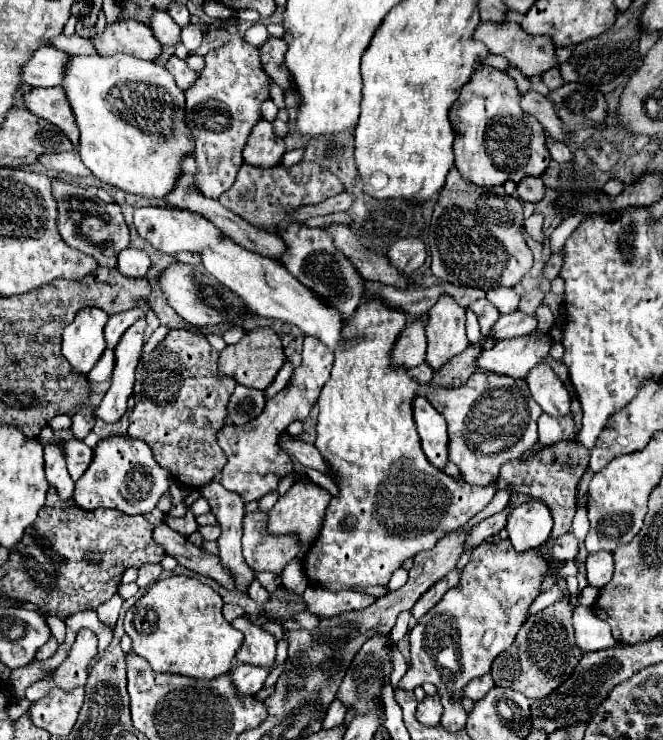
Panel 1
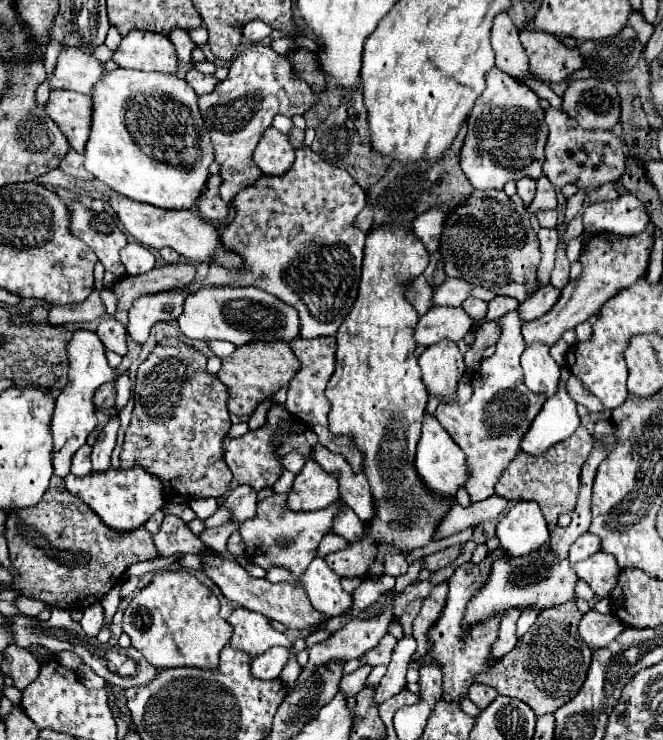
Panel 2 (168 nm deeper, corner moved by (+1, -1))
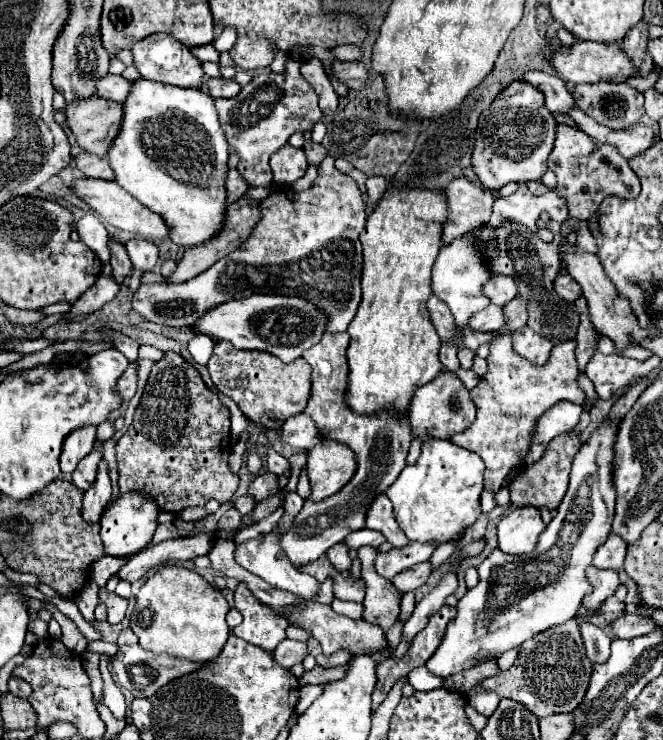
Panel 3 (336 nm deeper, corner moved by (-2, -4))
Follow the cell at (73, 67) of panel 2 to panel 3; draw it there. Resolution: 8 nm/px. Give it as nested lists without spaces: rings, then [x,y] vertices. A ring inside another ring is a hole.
[[[108,74],[108,76],[102,76],[102,78],[96,82],[94,94],[100,96],[100,98],[106,98],[106,100],[122,102],[124,96],[128,96],[128,84],[130,84],[130,82],[124,80],[122,76]]]

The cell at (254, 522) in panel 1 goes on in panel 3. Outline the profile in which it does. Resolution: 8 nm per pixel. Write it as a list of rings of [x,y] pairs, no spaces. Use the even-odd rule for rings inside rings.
[[[328,332],[322,336],[318,344],[314,344],[304,352],[306,362],[312,366],[312,392],[304,408],[304,414],[308,414],[316,422],[324,438],[342,442],[356,454],[356,472],[340,494],[334,494],[318,504],[306,502],[302,510],[294,516],[292,528],[280,536],[282,550],[286,552],[288,560],[298,568],[318,560],[322,554],[326,554],[330,546],[342,542],[344,536],[348,536],[348,532],[364,528],[364,512],[368,510],[372,496],[384,492],[402,472],[412,442],[408,424],[400,424],[398,420],[392,420],[392,416],[370,418],[370,416],[352,416],[352,412],[348,412],[348,406],[344,404],[344,386],[348,382],[346,380],[348,340],[350,336],[346,332],[338,332],[336,336]]]

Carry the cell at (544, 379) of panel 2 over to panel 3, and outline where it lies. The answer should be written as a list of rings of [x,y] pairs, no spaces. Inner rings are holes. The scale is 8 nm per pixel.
[[[526,326],[516,330],[516,332],[512,332],[512,338],[514,338],[514,350],[522,358],[530,360],[536,366],[544,366],[548,362],[550,350],[552,350],[552,344],[548,340],[544,340],[536,332],[528,330]]]

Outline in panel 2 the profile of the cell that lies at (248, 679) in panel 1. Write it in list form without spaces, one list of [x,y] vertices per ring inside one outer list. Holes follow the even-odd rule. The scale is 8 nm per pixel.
[[[273,647],[273,649],[269,649],[269,653],[263,653],[261,657],[253,659],[251,673],[257,679],[273,679],[273,677],[281,675],[287,661],[289,661],[289,649]]]

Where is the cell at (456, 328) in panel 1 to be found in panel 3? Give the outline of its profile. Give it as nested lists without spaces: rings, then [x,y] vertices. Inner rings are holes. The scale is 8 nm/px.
[[[444,370],[440,372],[432,382],[424,384],[414,392],[414,398],[410,402],[410,426],[412,434],[428,440],[428,438],[450,438],[456,432],[462,432],[472,424],[476,416],[476,406],[470,400],[470,394],[462,380],[456,376],[456,372]]]

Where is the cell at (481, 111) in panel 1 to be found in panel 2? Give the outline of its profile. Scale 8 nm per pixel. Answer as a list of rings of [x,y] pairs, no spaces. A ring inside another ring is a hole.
[[[491,69],[487,73],[487,89],[477,99],[473,111],[469,113],[469,131],[465,143],[461,147],[461,169],[471,181],[471,185],[479,191],[485,189],[503,189],[507,181],[519,181],[523,177],[539,179],[543,175],[543,147],[547,143],[547,125],[545,111],[539,105],[539,97],[521,81],[509,77],[501,69]]]

